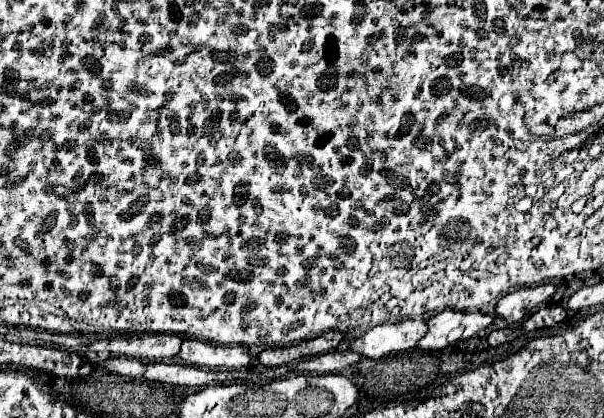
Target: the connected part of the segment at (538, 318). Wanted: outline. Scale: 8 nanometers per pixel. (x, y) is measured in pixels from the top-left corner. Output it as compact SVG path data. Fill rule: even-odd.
M545 306L532 314L521 324L524 333L553 326L563 322L567 317L567 311L560 306Z

